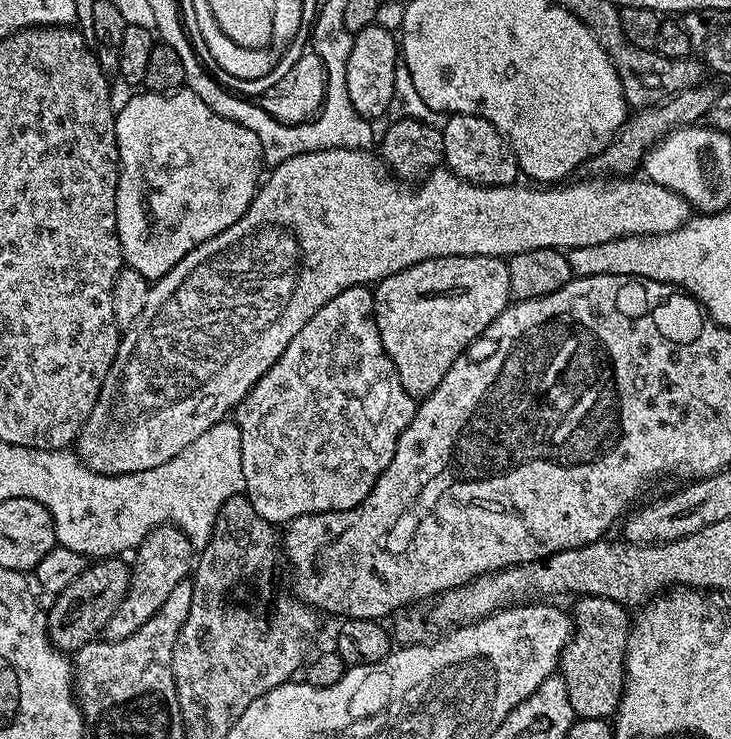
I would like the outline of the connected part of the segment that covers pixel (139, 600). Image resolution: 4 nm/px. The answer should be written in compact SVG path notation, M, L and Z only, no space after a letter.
M175 526L155 528L135 549L134 556L136 565L133 563L130 568L128 592L103 631L103 635L110 640L125 640L134 634L134 630L146 626L146 622L150 622L150 618L162 610L162 602L166 602L170 590L174 590L178 582L189 579L194 568L192 543L183 530Z

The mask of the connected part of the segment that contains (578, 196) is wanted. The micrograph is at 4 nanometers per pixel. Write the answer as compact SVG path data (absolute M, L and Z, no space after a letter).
M359 148L316 149L315 152L298 154L286 162L275 165L269 172L272 173L269 176L267 173L256 197L250 202L246 214L242 214L242 218L238 218L234 226L222 230L222 234L190 250L190 254L186 254L186 258L182 258L182 262L178 262L174 270L167 272L164 277L149 287L146 307L142 309L142 314L138 314L134 326L127 328L121 335L116 357L106 374L104 385L100 387L96 405L92 408L88 421L80 429L80 435L74 445L80 459L90 470L107 476L121 476L131 472L154 470L154 466L162 466L162 462L170 462L170 458L182 454L182 450L186 450L186 446L190 446L194 438L202 438L202 434L206 434L210 426L225 419L237 404L244 401L248 391L264 377L266 370L270 370L270 366L274 366L274 362L278 362L286 346L290 346L294 334L298 334L298 330L302 330L302 326L306 326L306 322L310 322L310 318L314 318L314 314L318 314L318 310L322 310L326 302L338 298L342 290L352 288L355 284L375 285L390 274L398 274L403 268L409 268L418 262L426 262L430 258L443 256L507 258L519 252L539 248L567 250L578 246L598 246L602 242L610 242L623 236L657 236L678 230L694 216L694 209L686 202L686 198L674 194L674 190L666 190L666 186L658 186L644 178L639 178L640 180L636 180L637 178L587 178L588 180L582 181L581 184L568 184L565 188L529 186L524 182L484 188L480 184L468 184L465 180L459 180L446 166L437 166L415 187L412 187L393 176L371 151Z

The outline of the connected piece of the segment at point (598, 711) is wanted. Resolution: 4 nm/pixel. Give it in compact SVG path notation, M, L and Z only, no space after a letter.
M582 596L570 608L570 619L574 629L572 639L560 655L558 675L565 682L573 714L582 720L608 720L615 717L616 708L624 693L624 659L630 631L630 612L624 605L605 596Z

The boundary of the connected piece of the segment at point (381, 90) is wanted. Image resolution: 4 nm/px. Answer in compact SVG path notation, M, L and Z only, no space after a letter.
M372 23L360 32L355 33L350 46L350 58L346 58L346 94L350 98L350 106L369 122L376 122L379 116L388 116L394 98L394 74L398 63L398 40L382 26Z

